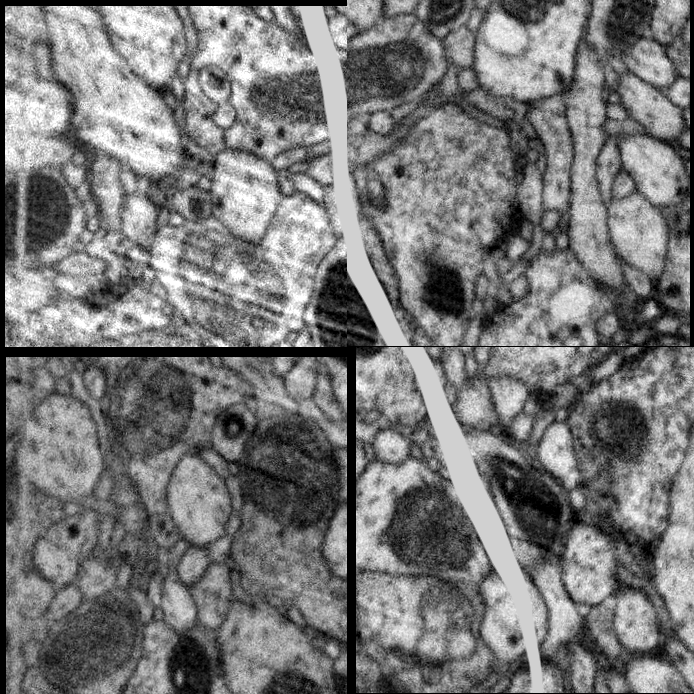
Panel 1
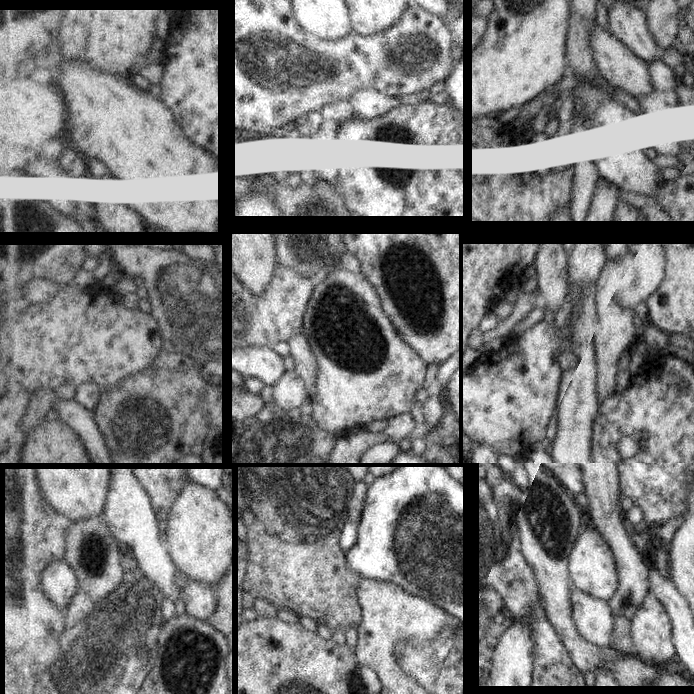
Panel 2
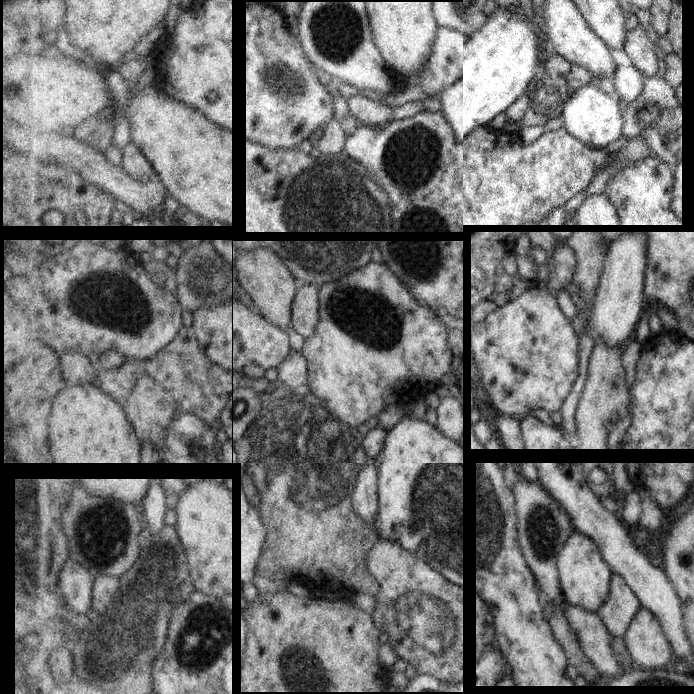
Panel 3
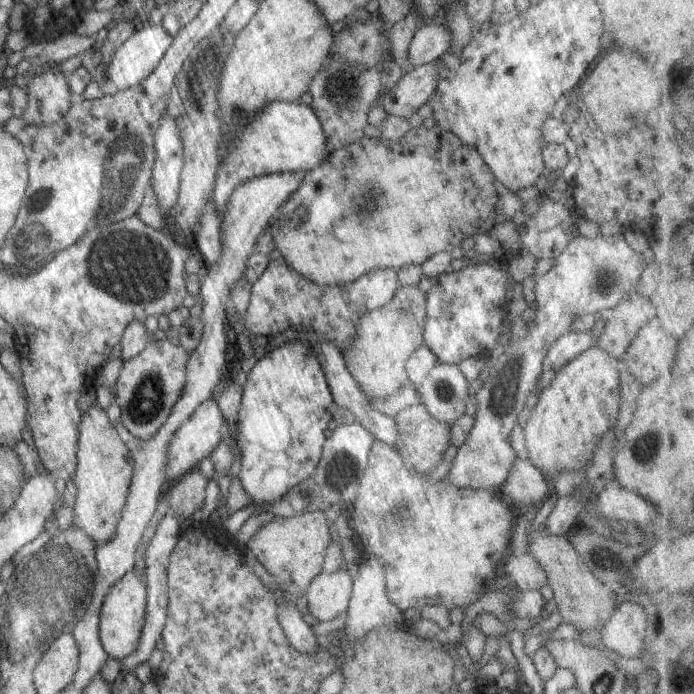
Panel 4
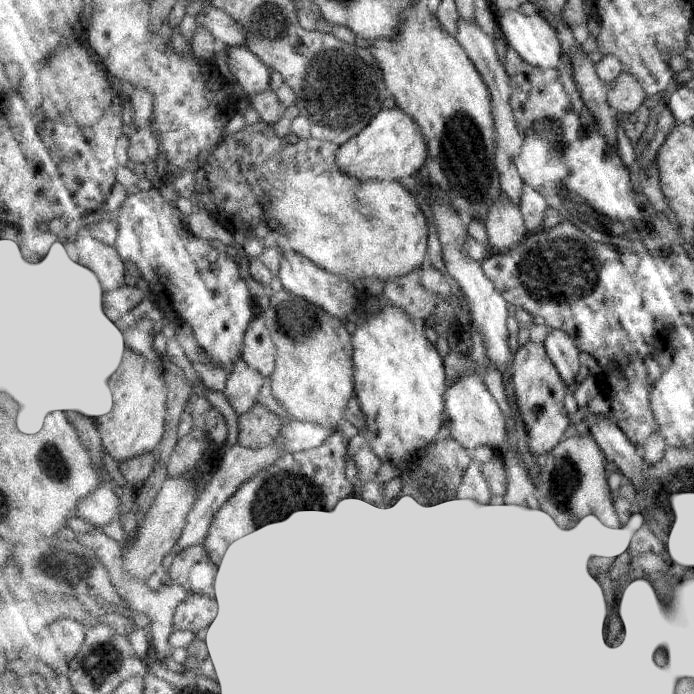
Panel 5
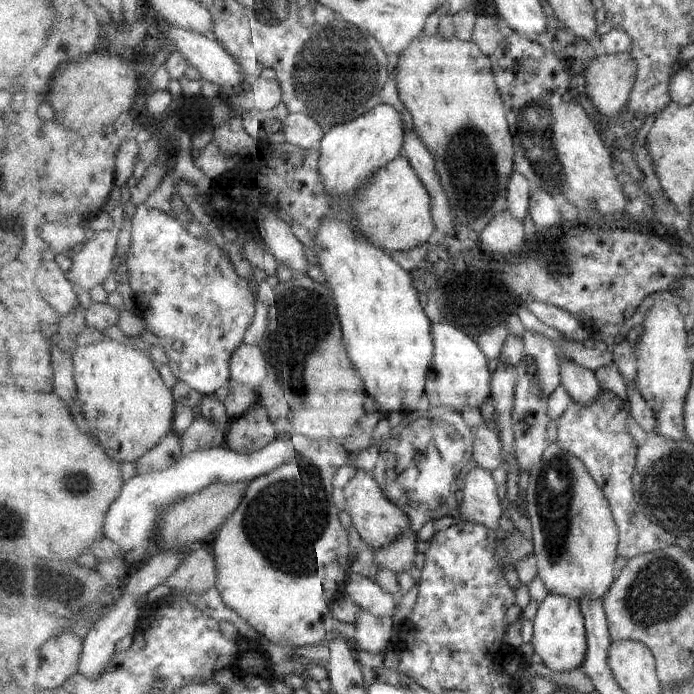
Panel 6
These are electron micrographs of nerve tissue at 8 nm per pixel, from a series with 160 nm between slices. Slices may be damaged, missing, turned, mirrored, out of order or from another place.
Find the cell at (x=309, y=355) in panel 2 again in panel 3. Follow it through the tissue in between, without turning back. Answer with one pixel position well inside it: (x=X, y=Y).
(x=306, y=314)

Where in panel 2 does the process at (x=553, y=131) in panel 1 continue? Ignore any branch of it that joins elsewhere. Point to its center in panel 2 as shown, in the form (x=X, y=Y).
(x=552, y=264)

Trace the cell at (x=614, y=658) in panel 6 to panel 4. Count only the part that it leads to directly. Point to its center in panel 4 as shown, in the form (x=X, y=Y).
(x=54, y=670)

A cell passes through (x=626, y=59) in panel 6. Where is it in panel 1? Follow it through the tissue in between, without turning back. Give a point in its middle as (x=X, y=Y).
(x=673, y=9)

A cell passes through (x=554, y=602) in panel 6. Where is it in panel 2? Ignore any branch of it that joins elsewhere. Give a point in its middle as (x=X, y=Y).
(x=593, y=569)

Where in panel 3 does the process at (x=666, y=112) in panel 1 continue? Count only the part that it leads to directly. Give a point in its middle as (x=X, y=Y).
(x=569, y=33)

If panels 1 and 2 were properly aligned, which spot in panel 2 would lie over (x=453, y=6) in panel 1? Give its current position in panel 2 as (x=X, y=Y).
(x=446, y=3)

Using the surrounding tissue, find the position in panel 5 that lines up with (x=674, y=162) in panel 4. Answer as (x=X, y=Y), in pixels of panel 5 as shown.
(x=19, y=162)

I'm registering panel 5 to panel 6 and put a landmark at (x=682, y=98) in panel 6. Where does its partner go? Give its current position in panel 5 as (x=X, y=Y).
(x=683, y=113)

